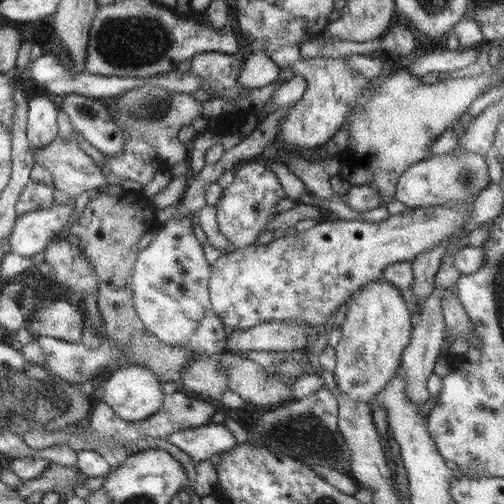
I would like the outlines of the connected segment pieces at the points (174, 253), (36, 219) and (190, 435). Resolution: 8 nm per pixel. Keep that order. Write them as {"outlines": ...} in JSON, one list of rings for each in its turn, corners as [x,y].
{"outlines":[[[[183,214],[175,221],[172,217],[154,230],[153,240],[138,254],[132,275],[133,303],[143,326],[166,344],[180,345],[193,350],[194,354],[222,354],[228,352],[229,335],[224,330],[223,319],[212,310],[209,297],[209,280],[212,266],[204,256],[204,247],[194,235],[191,215]]],[[[54,203],[48,210],[19,215],[9,238],[11,250],[25,258],[42,252],[74,214],[74,205]]],[[[213,422],[173,432],[165,439],[181,448],[196,465],[237,445],[234,434],[223,423]]]]}

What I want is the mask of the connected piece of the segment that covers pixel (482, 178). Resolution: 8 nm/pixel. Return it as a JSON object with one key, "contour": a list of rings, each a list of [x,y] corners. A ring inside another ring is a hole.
{"contour":[[[471,152],[434,155],[434,157],[428,157],[408,167],[399,176],[395,199],[409,207],[436,206],[444,203],[455,203],[456,201],[474,201],[479,192],[490,183],[485,155],[472,154]]]}

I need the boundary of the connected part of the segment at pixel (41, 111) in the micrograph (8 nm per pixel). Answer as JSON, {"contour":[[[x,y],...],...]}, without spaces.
{"contour":[[[38,95],[29,100],[26,132],[33,154],[39,148],[48,146],[58,136],[59,111],[59,103],[53,95]]]}

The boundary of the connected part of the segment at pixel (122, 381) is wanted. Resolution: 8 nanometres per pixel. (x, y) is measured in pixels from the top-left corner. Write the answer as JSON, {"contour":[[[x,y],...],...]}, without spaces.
{"contour":[[[128,365],[113,370],[104,388],[103,401],[112,407],[120,418],[132,422],[141,421],[156,414],[165,397],[160,379],[152,370],[142,365]]]}

